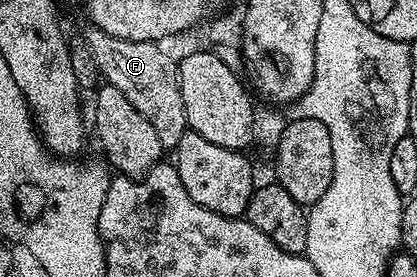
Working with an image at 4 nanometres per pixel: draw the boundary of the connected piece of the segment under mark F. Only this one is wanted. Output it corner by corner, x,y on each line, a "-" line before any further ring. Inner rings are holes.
87,29
86,46
90,49
90,58
94,66
103,74
105,81
124,92
132,108
152,124
163,151
173,151
180,144
180,136
187,132
186,113
184,112
184,96
180,92
178,79
178,62
170,59
162,51
157,42
137,42
136,40
120,40
116,36
108,36
108,32

